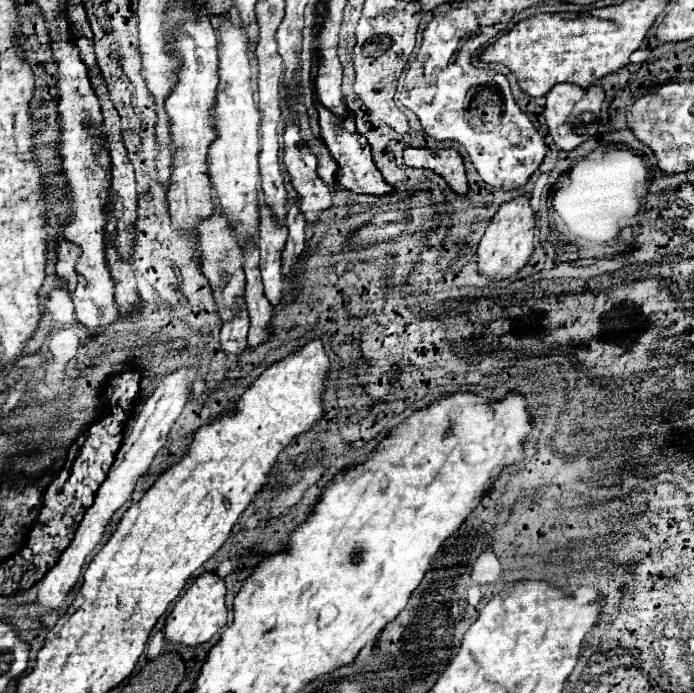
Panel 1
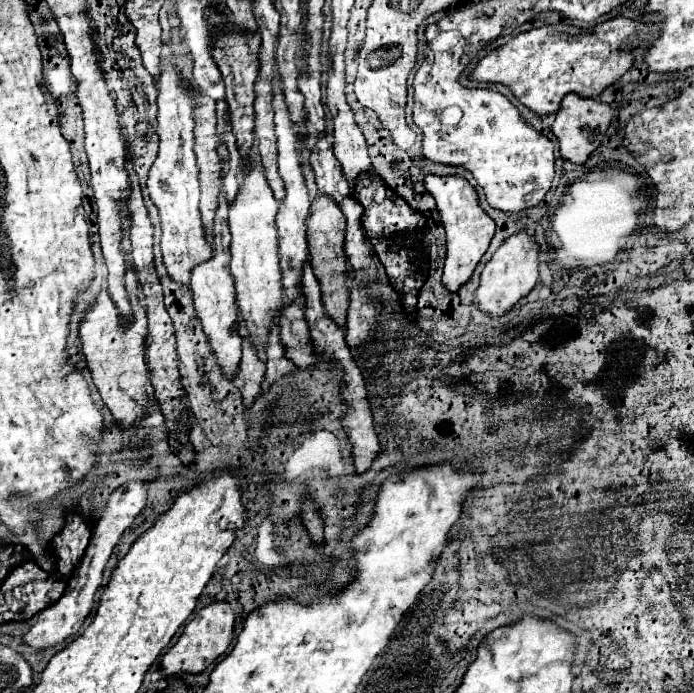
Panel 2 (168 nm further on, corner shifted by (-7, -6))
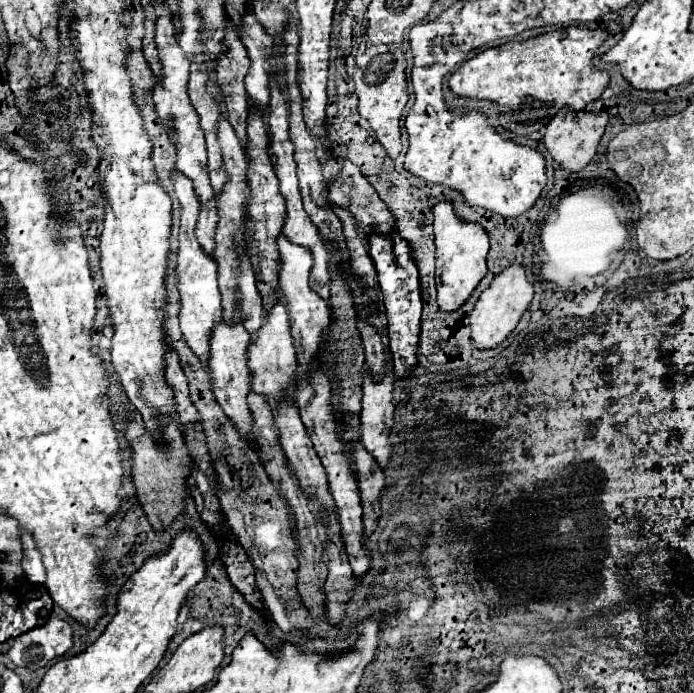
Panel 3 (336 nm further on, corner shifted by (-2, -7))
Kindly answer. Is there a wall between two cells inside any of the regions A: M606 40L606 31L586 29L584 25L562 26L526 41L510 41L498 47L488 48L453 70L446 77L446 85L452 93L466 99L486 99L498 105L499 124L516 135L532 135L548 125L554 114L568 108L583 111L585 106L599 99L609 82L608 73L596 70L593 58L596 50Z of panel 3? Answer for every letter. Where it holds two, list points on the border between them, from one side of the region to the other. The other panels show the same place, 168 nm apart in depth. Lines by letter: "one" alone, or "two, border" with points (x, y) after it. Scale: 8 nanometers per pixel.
A: one

